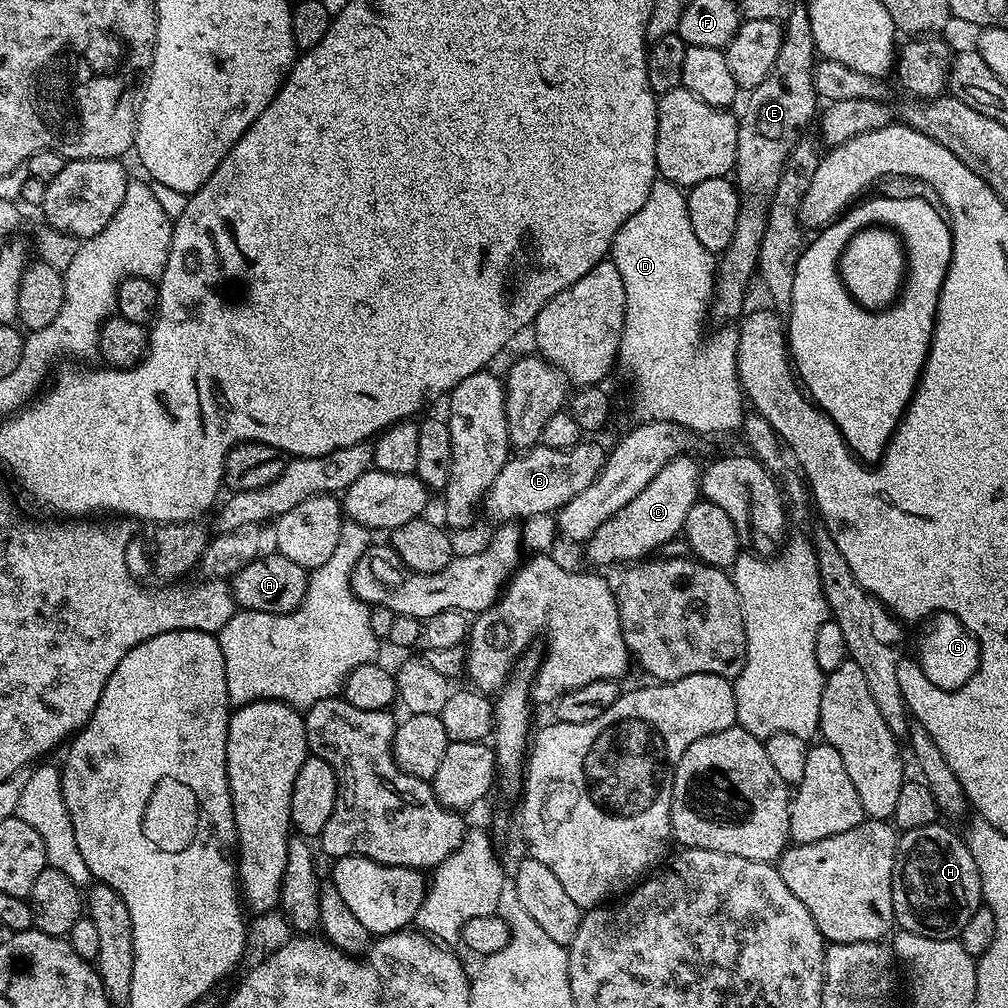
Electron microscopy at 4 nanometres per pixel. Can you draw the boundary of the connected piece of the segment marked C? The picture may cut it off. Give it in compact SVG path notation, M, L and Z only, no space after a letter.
M685 454L673 458L662 470L658 470L658 474L654 474L654 478L648 483L646 490L642 490L642 494L638 494L638 498L634 498L634 502L626 502L626 506L622 506L622 510L618 510L618 514L614 514L609 520L602 522L602 526L598 526L598 530L594 530L594 534L586 542L588 564L589 562L592 564L624 564L627 560L640 562L651 557L652 551L660 550L664 544L683 533L686 514L690 514L690 510L696 505L697 500L701 499L702 464L701 461L691 460L690 457L691 455Z

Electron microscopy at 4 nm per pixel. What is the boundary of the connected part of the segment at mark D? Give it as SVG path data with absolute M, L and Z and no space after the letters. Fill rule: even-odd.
M663 178L652 183L648 201L618 230L612 243L610 258L622 274L622 286L626 286L626 318L624 337L620 340L621 365L628 367L632 384L636 387L636 408L641 417L648 420L671 420L689 433L732 432L743 429L746 415L746 397L740 388L736 373L737 333L716 330L704 344L700 356L700 331L704 328L704 316L709 315L712 288L716 284L716 265L713 253L698 242L690 226L688 198L681 185Z

